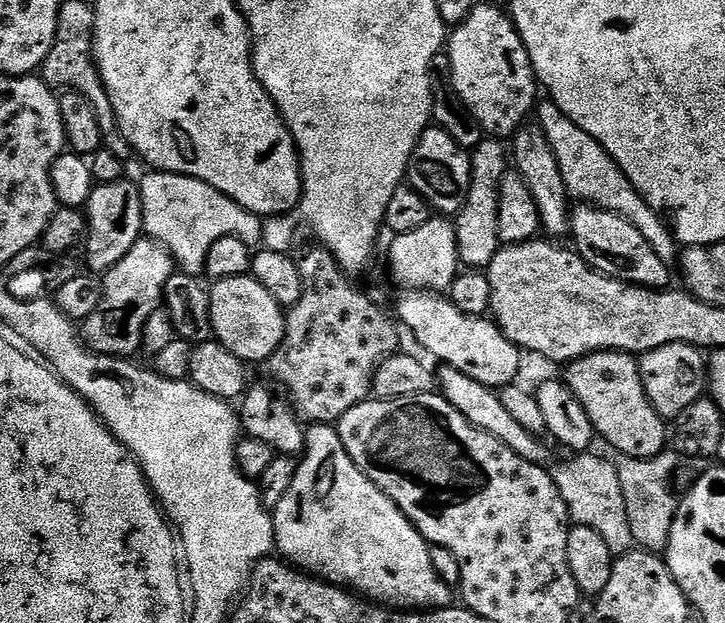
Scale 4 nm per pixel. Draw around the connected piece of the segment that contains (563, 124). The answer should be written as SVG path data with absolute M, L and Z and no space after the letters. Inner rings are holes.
M543 104L538 108L538 123L542 130L546 130L546 138L550 138L550 148L554 150L554 158L558 158L558 167L562 169L562 178L566 182L569 197L573 201L580 200L576 202L581 205L610 210L626 218L631 224L638 226L642 238L646 238L646 242L654 246L654 254L658 254L662 262L670 266L675 265L678 260L675 236L663 219L644 201L642 194L634 190L626 174L622 174L622 170L614 162L614 158L610 158L604 147L594 138L590 138L590 134L586 134L586 130L574 126L574 122L570 122L570 118L566 118L566 114L562 114L562 110L558 110L556 104Z

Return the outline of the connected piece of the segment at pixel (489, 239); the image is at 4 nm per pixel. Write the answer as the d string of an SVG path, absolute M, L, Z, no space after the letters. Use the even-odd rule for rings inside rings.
M485 138L477 148L471 149L470 155L470 190L466 202L454 216L458 254L461 265L472 270L486 270L502 247L498 234L498 202L502 178L510 171L510 152L503 139Z

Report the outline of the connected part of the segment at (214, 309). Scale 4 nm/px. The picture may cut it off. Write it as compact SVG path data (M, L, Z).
M252 275L215 281L208 297L215 339L239 360L266 362L278 350L284 337L285 309L270 298L269 292Z

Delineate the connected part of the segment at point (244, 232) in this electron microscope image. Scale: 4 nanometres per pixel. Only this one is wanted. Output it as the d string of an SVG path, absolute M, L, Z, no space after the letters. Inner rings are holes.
M173 172L147 173L138 180L140 197L142 198L142 218L144 219L143 235L154 238L161 248L177 250L184 248L184 264L182 270L187 276L199 277L206 266L206 254L210 254L210 246L218 242L218 238L233 236L249 246L264 236L264 248L275 252L288 252L292 239L296 236L296 228L288 221L287 215L261 219L250 210L238 206L226 194L214 190L206 182L198 178L190 178Z

